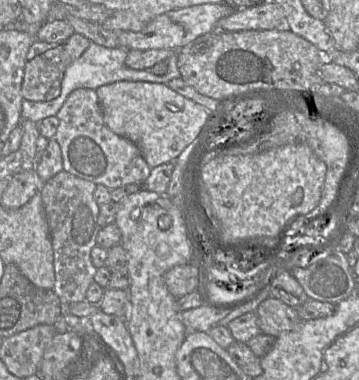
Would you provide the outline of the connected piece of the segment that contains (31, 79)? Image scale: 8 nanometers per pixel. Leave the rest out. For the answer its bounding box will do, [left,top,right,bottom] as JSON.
[21,34,92,102]

